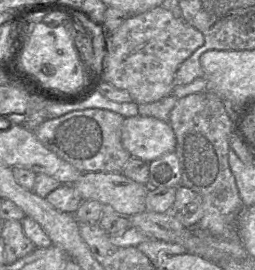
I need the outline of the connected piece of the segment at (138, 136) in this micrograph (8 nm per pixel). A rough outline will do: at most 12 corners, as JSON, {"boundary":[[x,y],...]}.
{"boundary":[[125,118],[121,142],[151,162],[175,150],[167,122]]}

